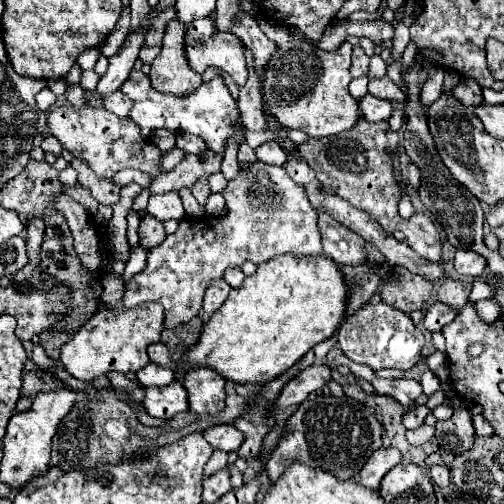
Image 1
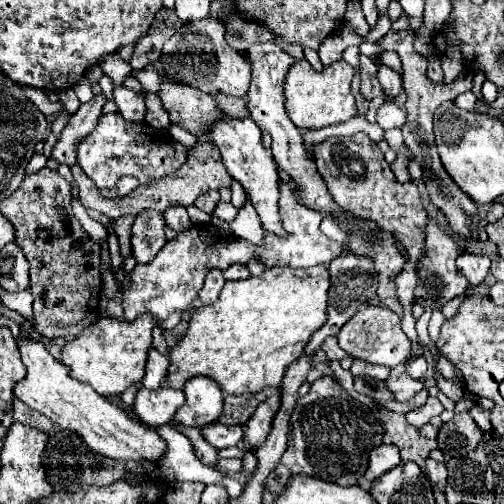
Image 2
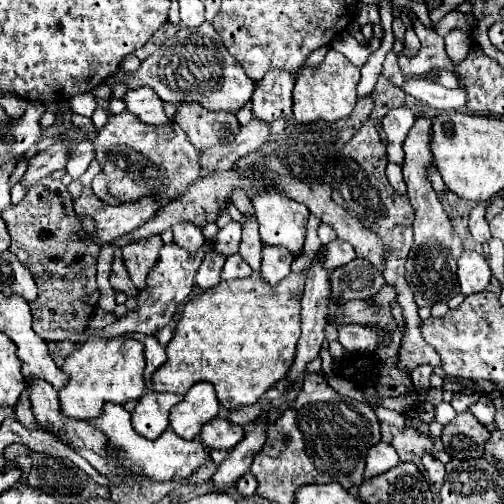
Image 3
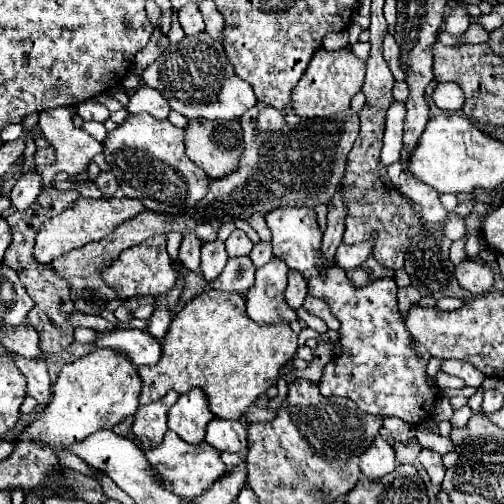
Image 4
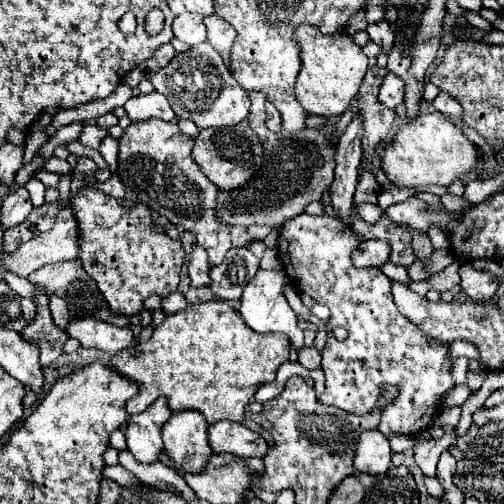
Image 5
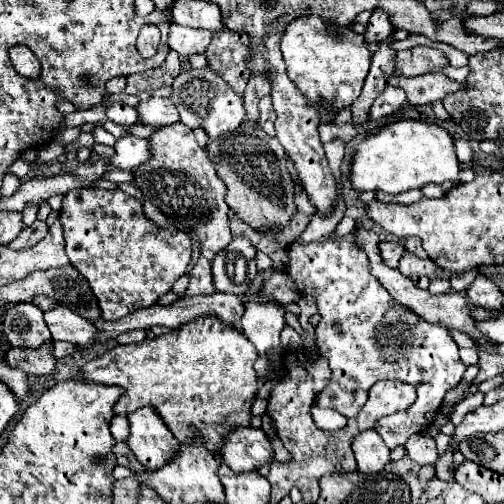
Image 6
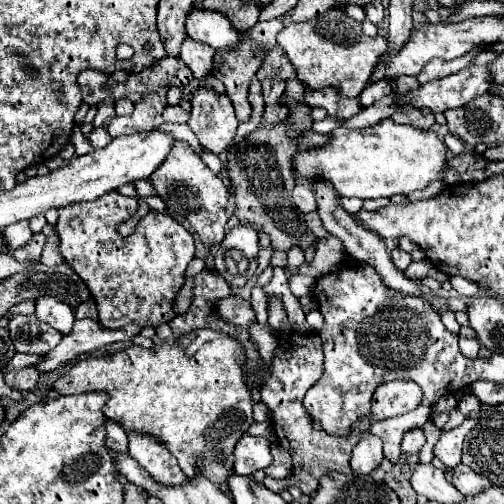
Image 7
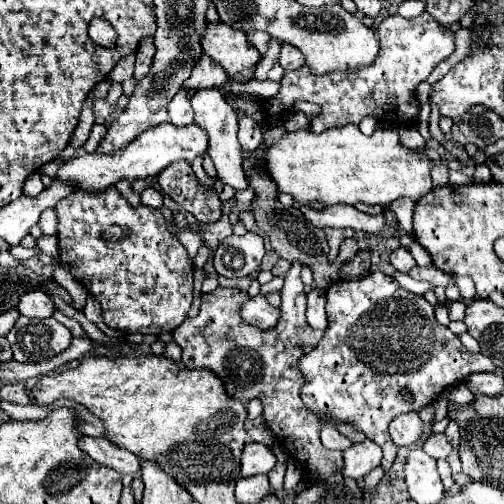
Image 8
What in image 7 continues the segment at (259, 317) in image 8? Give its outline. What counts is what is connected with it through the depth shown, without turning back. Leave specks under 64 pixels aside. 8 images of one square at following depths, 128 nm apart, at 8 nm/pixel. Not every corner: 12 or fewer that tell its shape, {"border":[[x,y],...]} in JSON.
{"border":[[230,296],[218,304],[224,320],[250,326],[256,320],[252,302]]}

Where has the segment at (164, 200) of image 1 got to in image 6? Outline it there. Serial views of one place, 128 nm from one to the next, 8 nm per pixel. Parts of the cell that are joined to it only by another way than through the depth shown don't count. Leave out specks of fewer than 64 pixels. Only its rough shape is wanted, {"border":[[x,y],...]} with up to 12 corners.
{"border":[[200,256],[186,296],[214,294],[212,264]]}

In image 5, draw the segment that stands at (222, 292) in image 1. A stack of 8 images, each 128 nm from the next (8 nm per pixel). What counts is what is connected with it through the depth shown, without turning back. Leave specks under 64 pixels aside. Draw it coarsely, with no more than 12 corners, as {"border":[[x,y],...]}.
{"border":[[170,122],[130,124],[116,176],[216,266],[232,248],[220,190]]}

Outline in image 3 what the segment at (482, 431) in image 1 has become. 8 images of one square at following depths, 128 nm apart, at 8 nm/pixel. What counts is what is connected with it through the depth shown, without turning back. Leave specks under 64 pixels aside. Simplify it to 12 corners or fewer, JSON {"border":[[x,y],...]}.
{"border":[[482,396],[470,406],[484,426],[492,426],[496,414],[492,398]]}

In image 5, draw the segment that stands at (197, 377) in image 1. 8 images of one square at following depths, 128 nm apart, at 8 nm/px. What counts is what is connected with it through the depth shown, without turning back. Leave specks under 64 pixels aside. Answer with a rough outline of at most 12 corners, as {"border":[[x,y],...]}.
{"border":[[178,412],[164,426],[168,458],[202,472],[212,456],[208,424]]}

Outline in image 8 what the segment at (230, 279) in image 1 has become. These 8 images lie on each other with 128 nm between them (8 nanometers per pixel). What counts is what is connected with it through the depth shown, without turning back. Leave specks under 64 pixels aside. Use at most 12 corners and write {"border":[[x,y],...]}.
{"border":[[232,234],[218,244],[214,270],[246,278],[258,270],[264,242]]}

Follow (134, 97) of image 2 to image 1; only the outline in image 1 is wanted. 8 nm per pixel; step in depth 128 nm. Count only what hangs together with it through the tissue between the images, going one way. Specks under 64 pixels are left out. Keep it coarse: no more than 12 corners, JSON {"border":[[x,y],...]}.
{"border":[[114,92],[104,102],[106,110],[126,118],[132,100],[124,92]]}

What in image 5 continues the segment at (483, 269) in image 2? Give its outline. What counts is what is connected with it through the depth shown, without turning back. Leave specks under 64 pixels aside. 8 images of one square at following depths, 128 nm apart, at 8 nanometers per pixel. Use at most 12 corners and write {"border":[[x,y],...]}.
{"border":[[460,266],[462,292],[476,300],[494,300],[498,278]]}

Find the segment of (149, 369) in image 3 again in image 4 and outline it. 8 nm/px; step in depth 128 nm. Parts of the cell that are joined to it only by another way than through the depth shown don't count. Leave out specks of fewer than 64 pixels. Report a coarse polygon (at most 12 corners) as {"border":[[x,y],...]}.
{"border":[[136,328],[96,330],[94,344],[136,366],[156,364],[162,346]]}

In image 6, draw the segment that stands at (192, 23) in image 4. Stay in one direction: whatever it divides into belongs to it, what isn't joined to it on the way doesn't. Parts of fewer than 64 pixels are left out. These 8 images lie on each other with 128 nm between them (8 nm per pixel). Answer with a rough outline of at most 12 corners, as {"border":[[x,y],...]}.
{"border":[[170,24],[170,48],[204,54],[210,32]]}

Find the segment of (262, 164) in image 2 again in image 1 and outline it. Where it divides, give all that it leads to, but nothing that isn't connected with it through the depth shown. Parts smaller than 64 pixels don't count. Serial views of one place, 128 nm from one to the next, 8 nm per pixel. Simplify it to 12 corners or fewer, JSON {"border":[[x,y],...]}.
{"border":[[132,70],[120,90],[148,138],[158,128],[200,136],[224,156],[238,106],[220,76],[196,92],[156,92]]}

